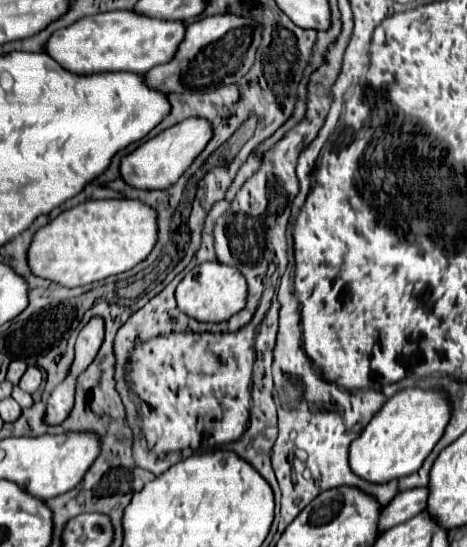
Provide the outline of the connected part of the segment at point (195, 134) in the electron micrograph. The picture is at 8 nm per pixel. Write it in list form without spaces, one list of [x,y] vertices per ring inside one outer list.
[[[189,117],[165,131],[157,137],[139,145],[133,153],[121,159],[121,177],[139,189],[167,189],[189,169],[189,165],[197,159],[197,155],[211,141],[213,127],[203,117]]]

